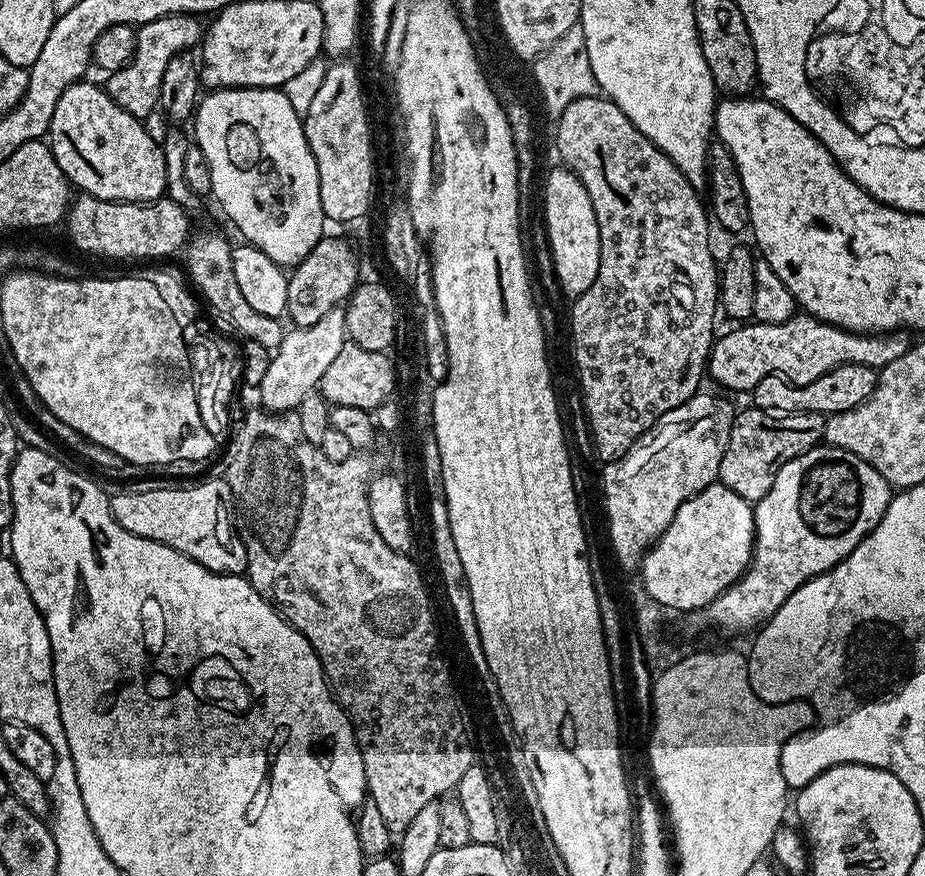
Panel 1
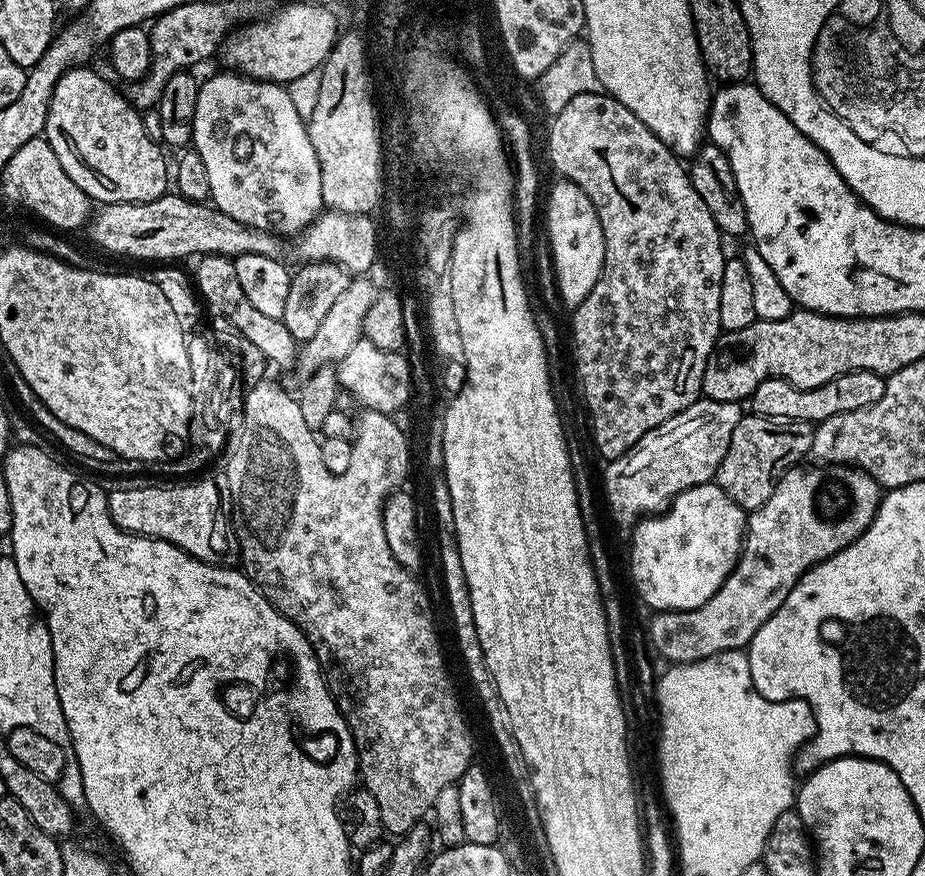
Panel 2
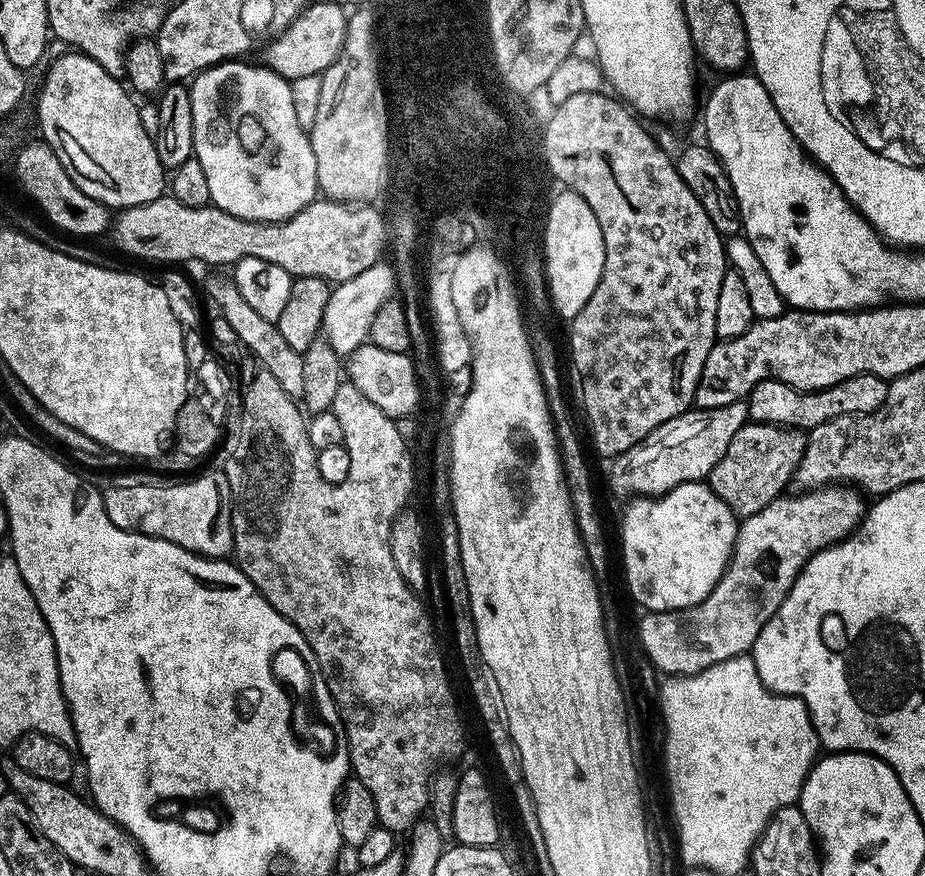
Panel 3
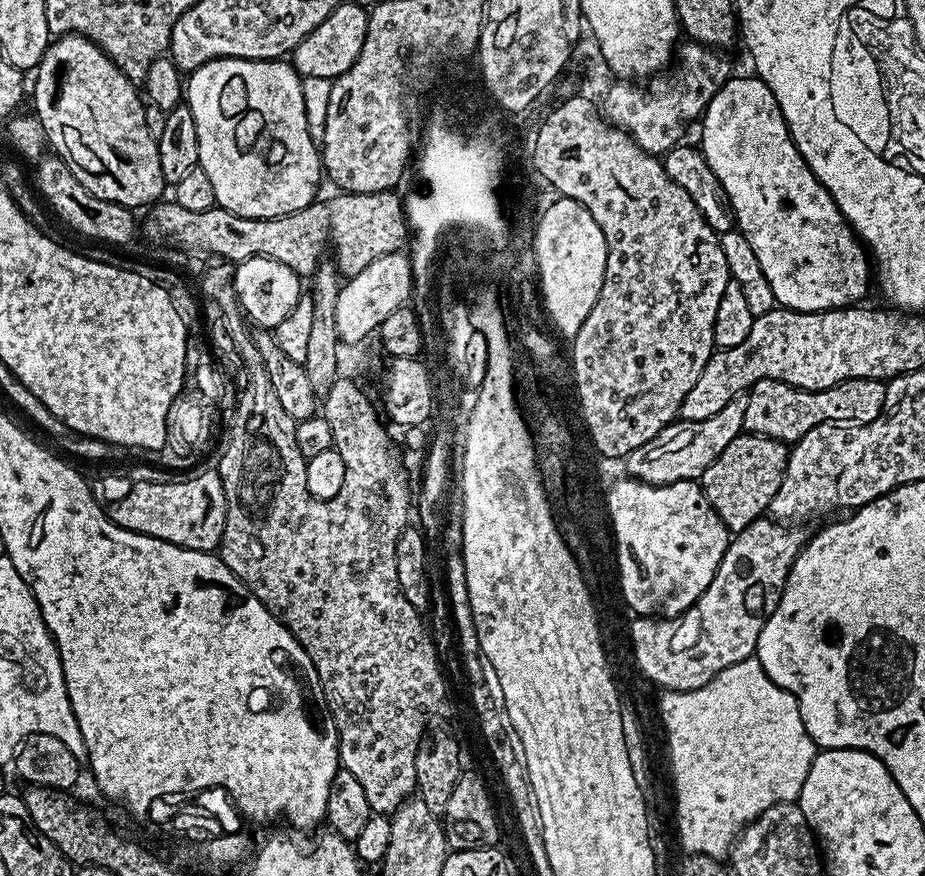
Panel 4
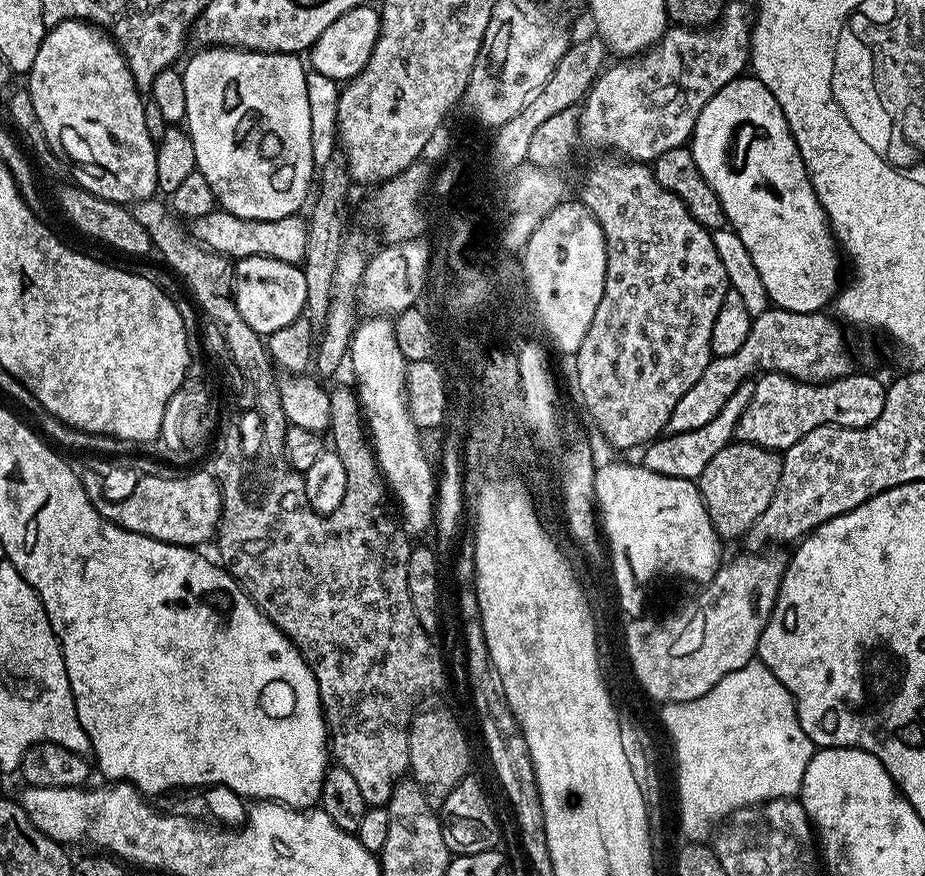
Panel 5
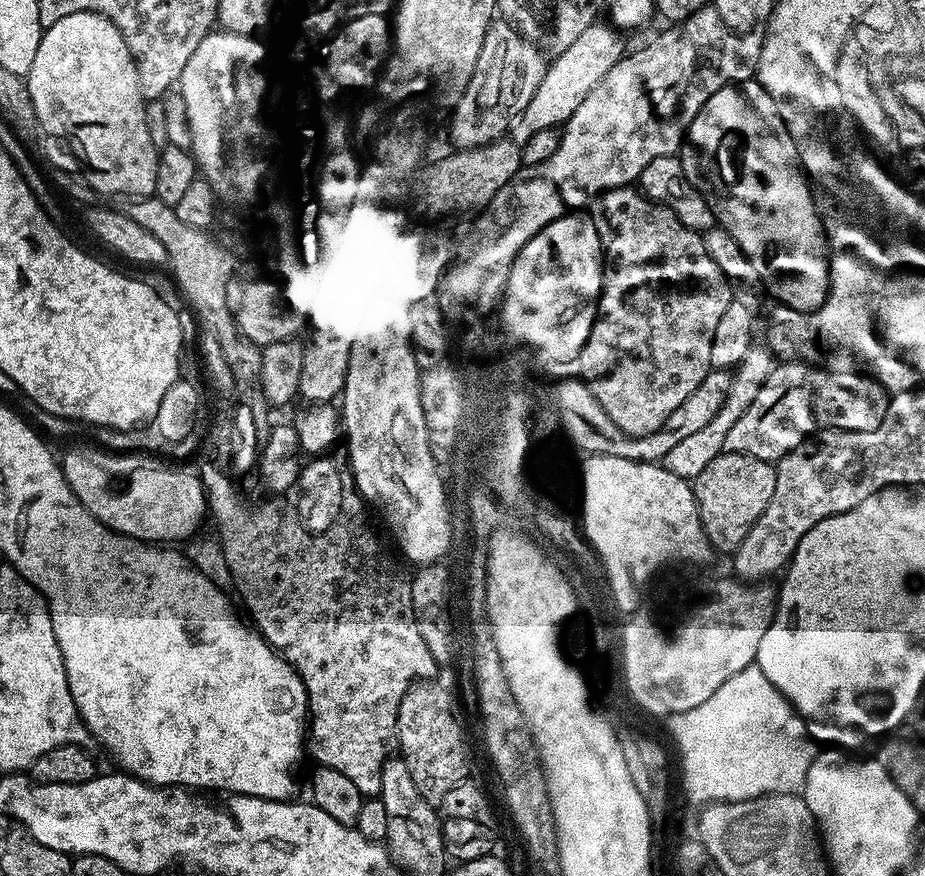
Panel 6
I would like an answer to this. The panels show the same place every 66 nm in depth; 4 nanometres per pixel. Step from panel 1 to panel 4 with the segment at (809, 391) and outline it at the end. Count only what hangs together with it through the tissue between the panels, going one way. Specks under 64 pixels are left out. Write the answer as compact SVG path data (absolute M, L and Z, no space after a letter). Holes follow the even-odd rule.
M854 378L835 384L821 392L808 392L805 388L793 388L780 380L759 380L747 393L744 432L757 436L769 436L772 440L795 442L801 440L814 426L829 422L855 422L869 424L884 413L888 389L885 381L870 378Z

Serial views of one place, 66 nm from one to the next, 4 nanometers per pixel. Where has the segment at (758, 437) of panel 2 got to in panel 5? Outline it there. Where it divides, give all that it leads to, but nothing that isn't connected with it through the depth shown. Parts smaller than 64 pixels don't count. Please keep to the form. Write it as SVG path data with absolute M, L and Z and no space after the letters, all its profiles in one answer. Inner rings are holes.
M751 438L730 442L730 446L710 462L702 481L704 493L721 525L732 534L748 532L756 523L759 525L774 498L778 498L787 469L788 452L781 445Z

